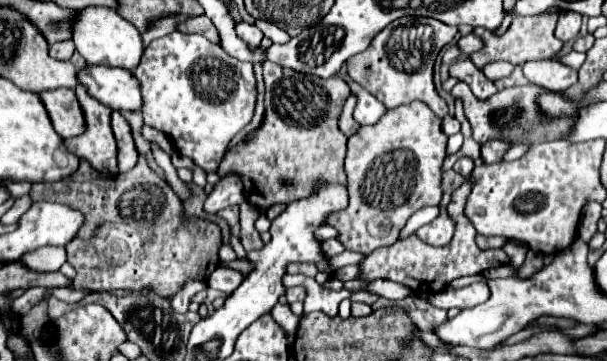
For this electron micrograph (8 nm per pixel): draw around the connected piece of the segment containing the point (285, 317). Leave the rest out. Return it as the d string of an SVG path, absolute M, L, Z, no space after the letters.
M282 303L274 305L272 311L270 311L270 315L274 315L276 323L278 323L284 331L288 331L288 333L296 333L296 331L298 331L298 317L290 311L288 305L282 305Z

